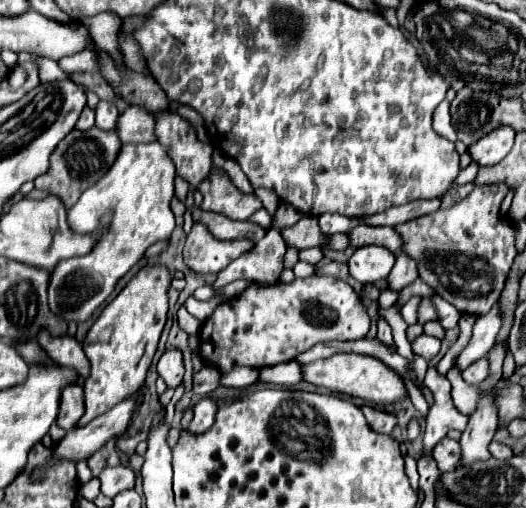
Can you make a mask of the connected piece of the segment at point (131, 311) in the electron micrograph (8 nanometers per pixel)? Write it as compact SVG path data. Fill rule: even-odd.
M145 266L139 270L139 274L119 292L119 296L107 304L107 308L101 312L101 316L97 318L97 322L91 326L91 330L87 332L87 338L83 342L83 350L91 362L91 376L85 382L85 414L79 420L81 424L91 422L93 418L97 418L99 414L107 412L109 408L113 408L115 404L119 404L125 398L131 398L145 382L145 374L151 366L153 354L157 350L157 342L159 336L163 332L163 326L167 322L167 292L171 286L171 278L169 278L169 270L165 266ZM107 330L107 338L101 338L101 332Z

